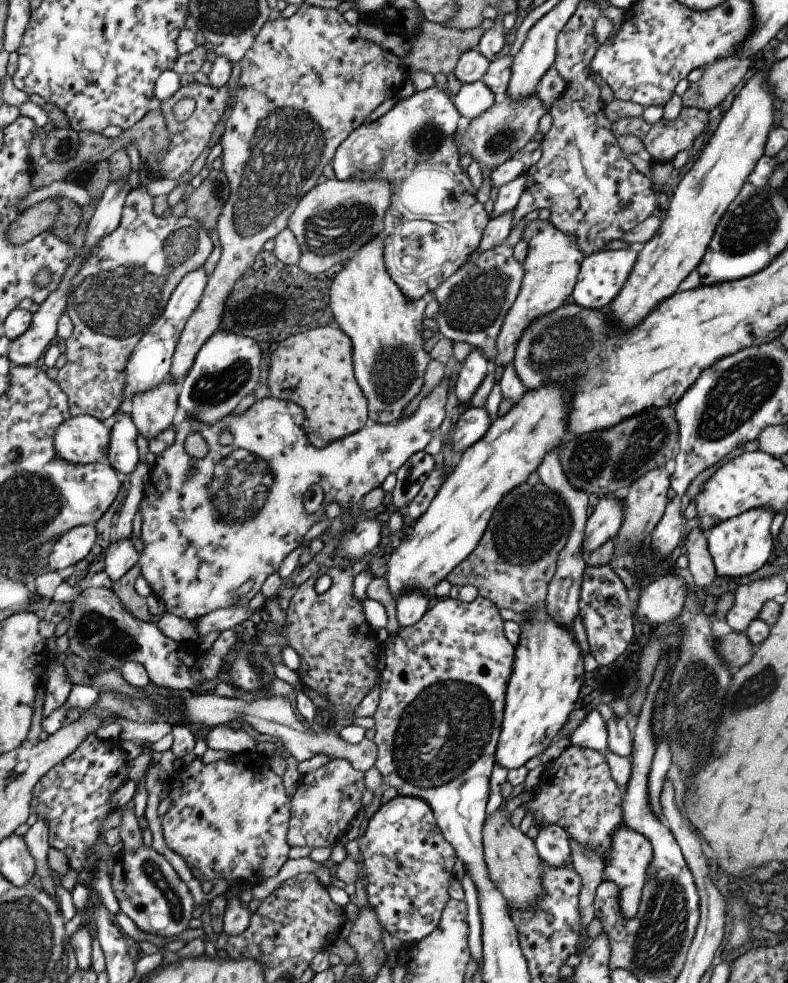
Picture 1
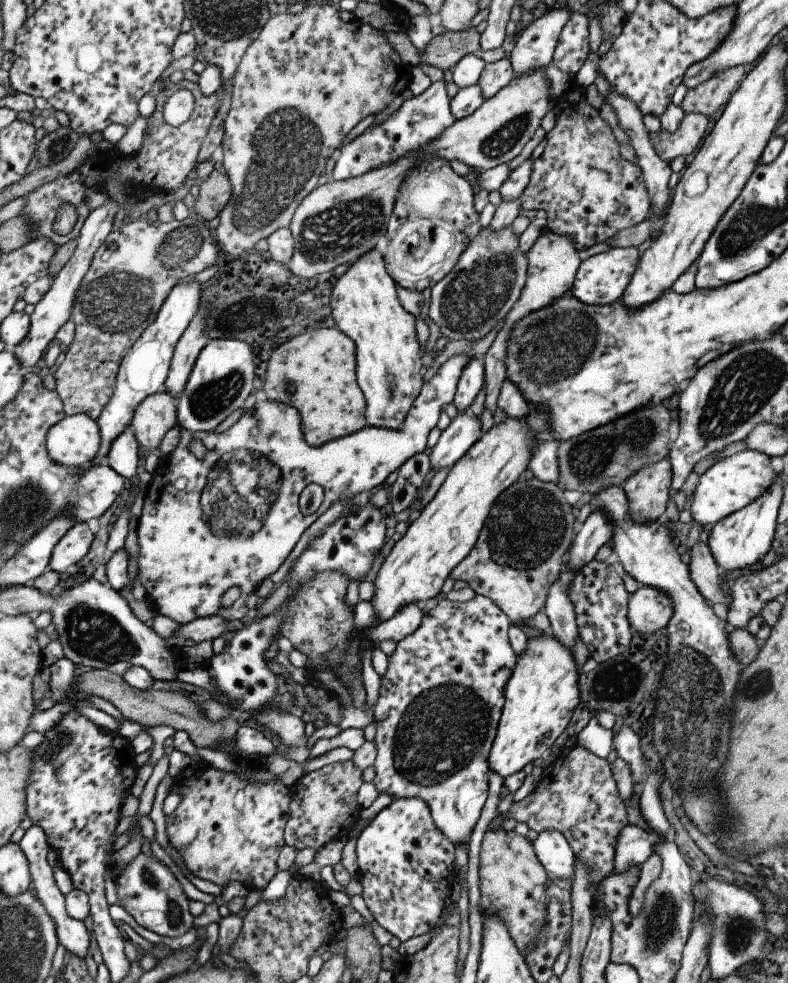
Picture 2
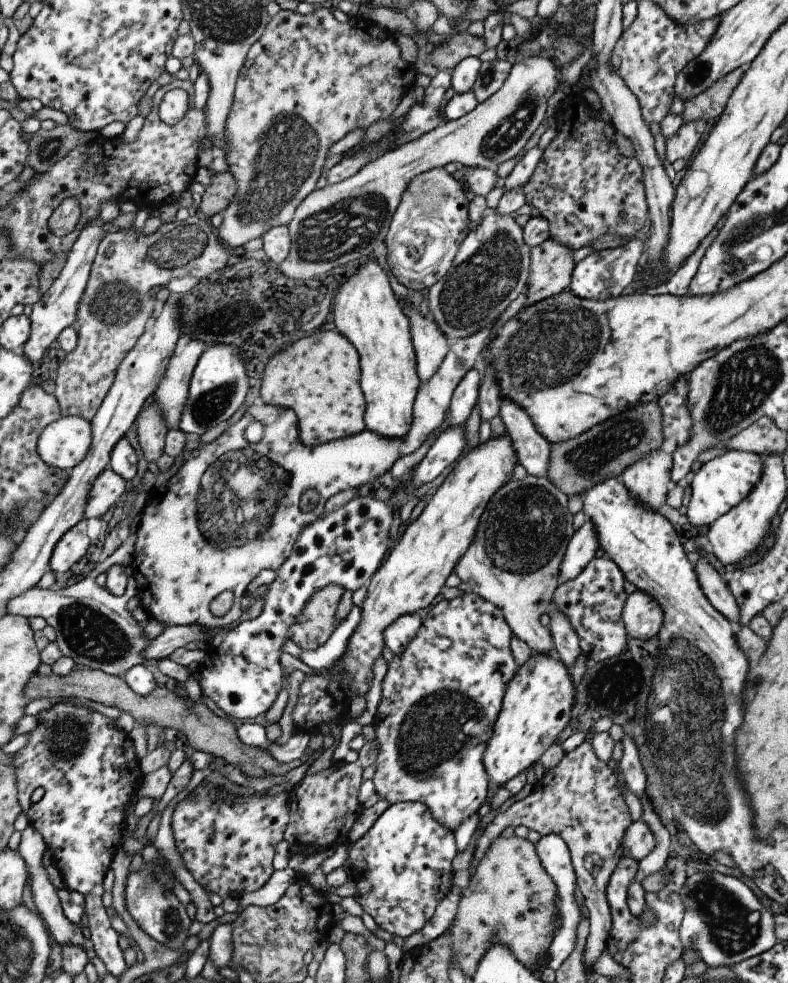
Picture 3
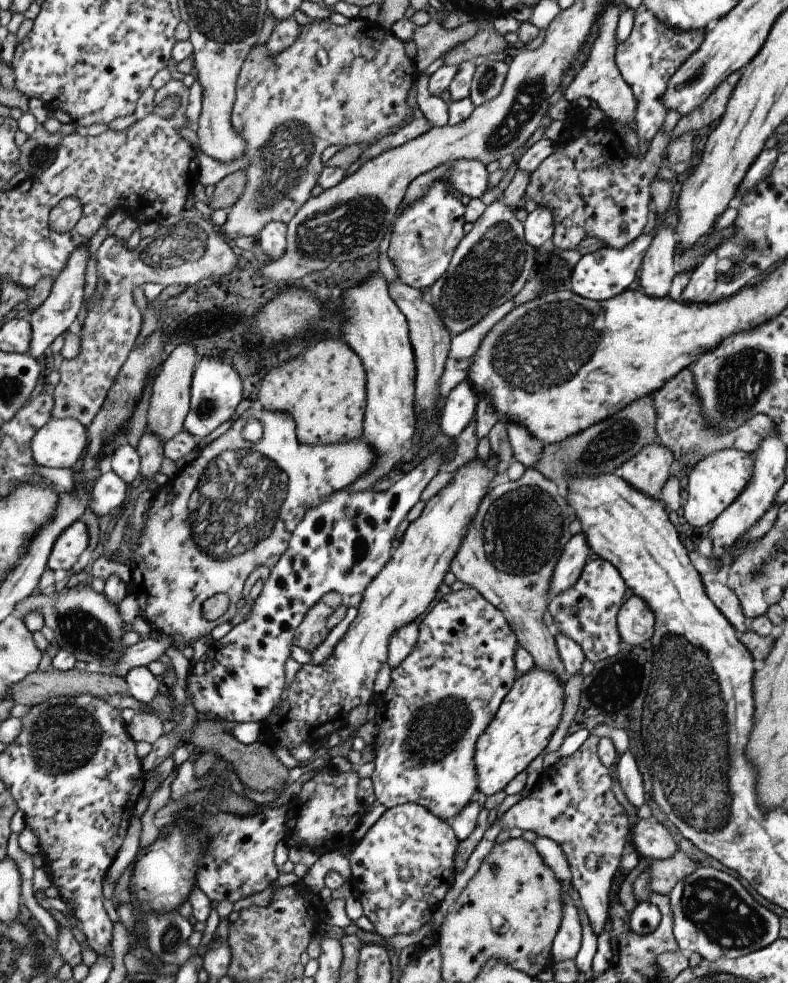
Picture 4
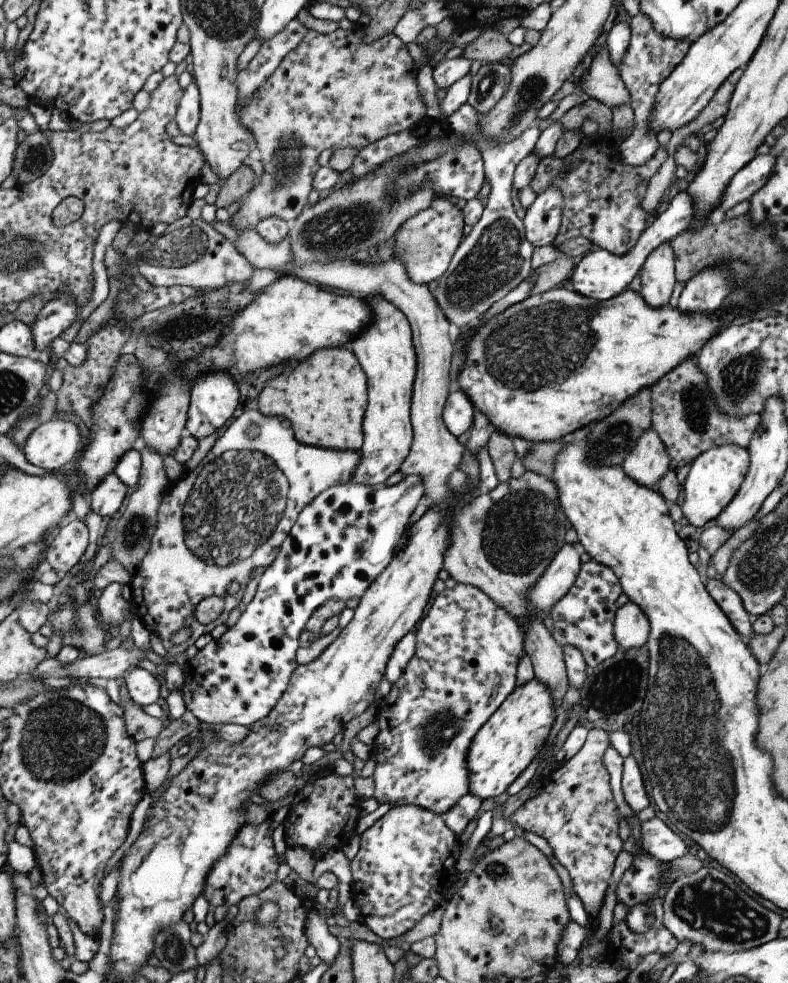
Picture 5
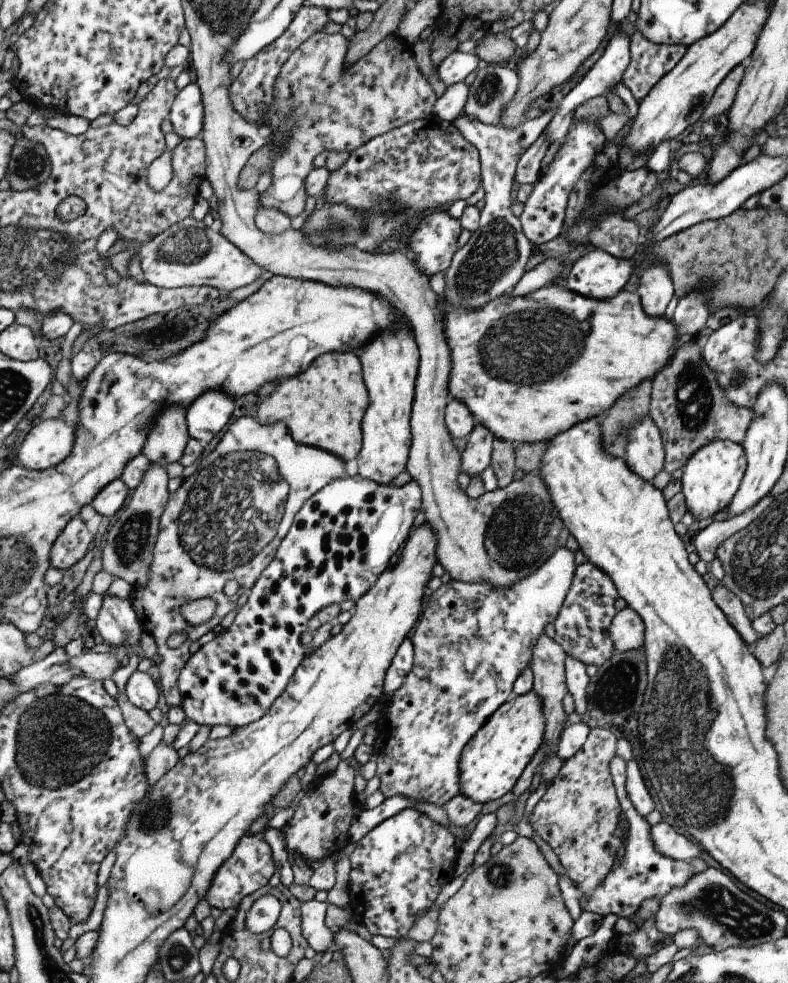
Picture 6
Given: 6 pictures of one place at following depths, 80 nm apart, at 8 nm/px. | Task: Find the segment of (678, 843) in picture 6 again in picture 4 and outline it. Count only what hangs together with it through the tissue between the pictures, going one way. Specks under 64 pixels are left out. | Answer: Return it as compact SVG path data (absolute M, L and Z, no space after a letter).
M652 816L635 822L630 831L630 844L639 857L653 860L667 859L678 850L663 825Z

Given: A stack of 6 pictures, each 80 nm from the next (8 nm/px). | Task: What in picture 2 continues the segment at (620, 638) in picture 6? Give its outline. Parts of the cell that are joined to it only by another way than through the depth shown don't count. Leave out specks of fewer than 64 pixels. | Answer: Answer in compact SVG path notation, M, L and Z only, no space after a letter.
M640 586L627 598L626 618L639 634L654 634L667 625L673 614L669 596L657 588Z

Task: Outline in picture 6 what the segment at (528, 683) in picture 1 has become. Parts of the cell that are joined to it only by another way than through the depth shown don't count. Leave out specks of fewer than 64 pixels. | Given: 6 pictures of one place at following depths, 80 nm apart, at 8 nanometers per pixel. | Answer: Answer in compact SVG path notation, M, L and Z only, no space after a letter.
M533 690L511 696L482 724L479 731L467 740L459 754L459 795L483 805L511 792L523 768L529 764L543 741L543 712L539 696Z

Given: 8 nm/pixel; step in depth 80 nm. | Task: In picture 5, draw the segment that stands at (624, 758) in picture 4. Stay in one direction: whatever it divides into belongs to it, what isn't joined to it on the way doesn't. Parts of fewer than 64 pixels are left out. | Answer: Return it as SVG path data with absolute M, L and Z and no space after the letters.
M631 755L623 758L621 791L627 806L636 814L649 806L639 768Z

